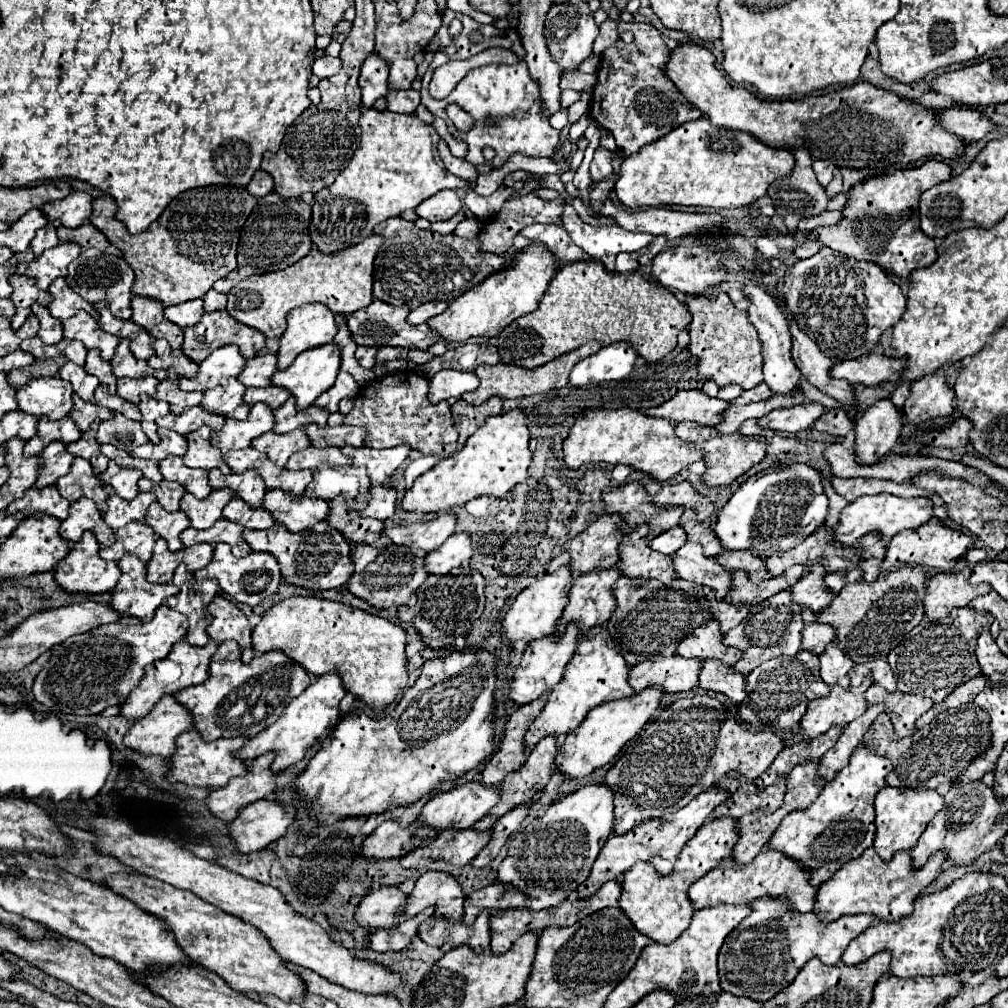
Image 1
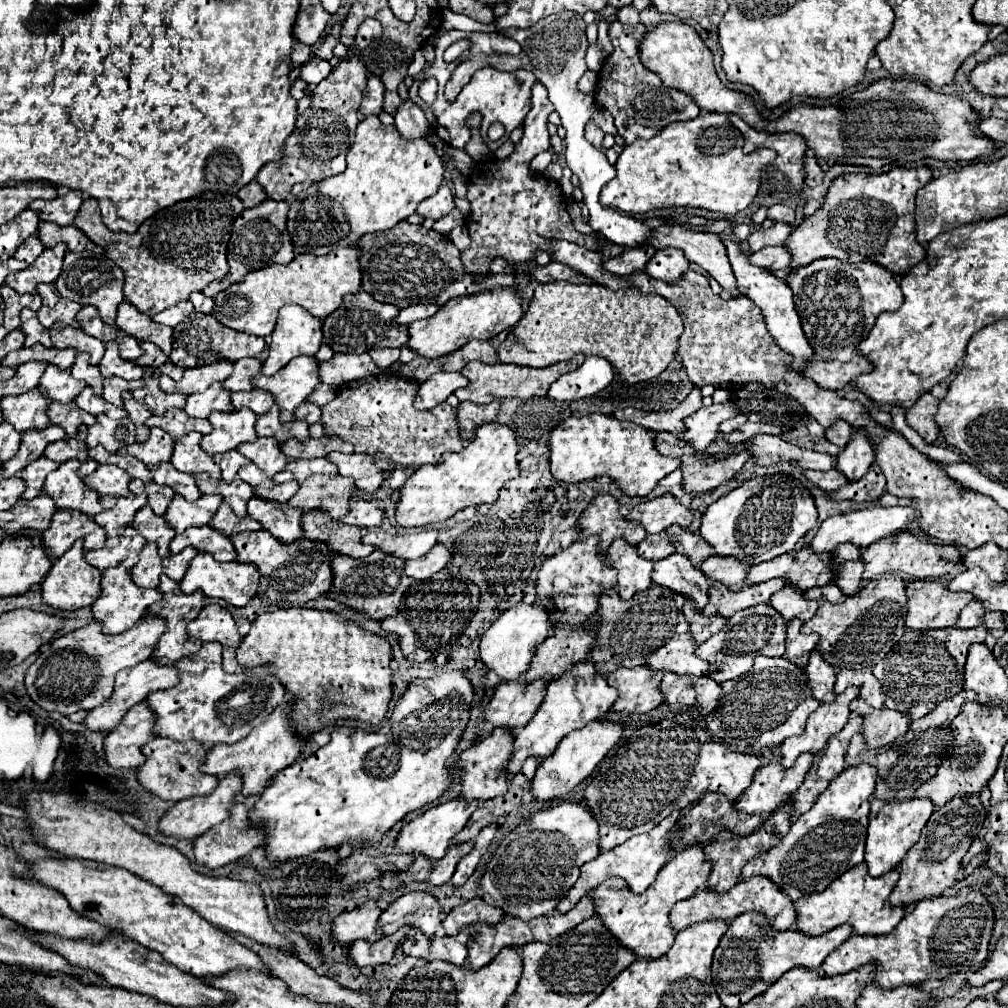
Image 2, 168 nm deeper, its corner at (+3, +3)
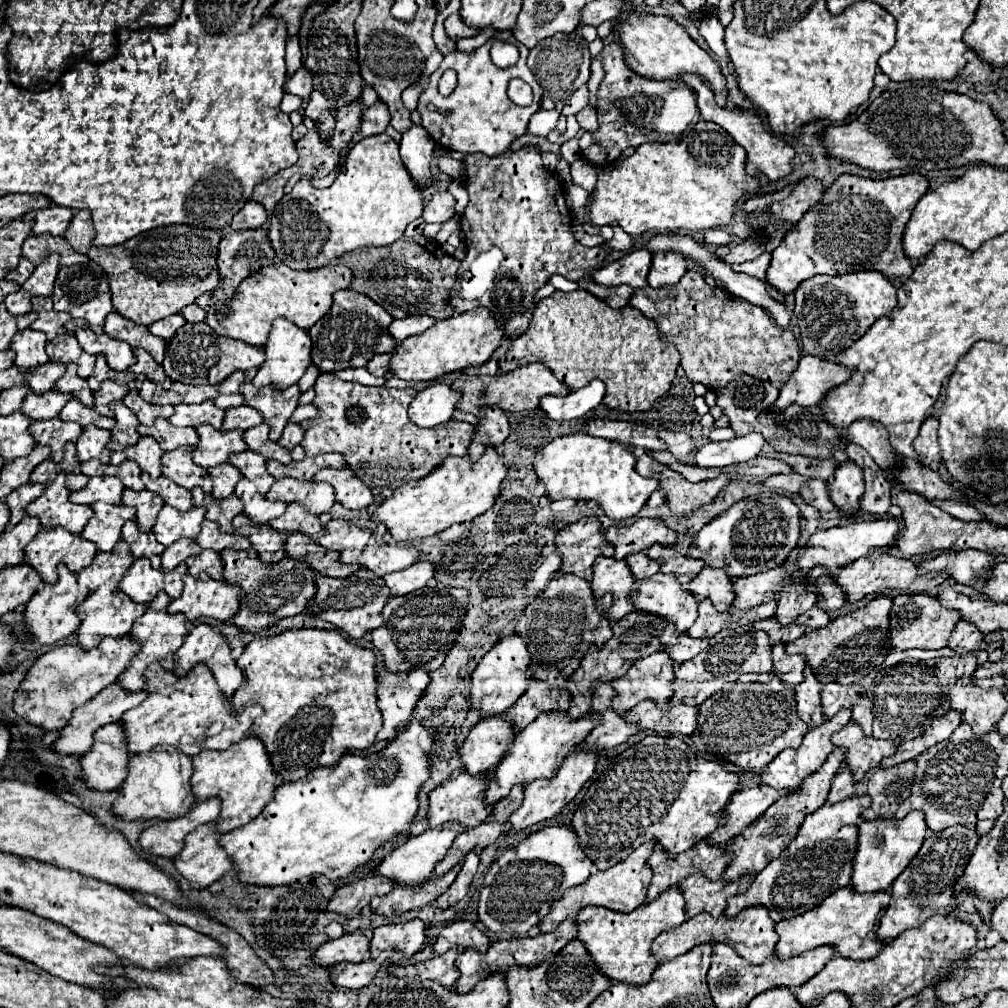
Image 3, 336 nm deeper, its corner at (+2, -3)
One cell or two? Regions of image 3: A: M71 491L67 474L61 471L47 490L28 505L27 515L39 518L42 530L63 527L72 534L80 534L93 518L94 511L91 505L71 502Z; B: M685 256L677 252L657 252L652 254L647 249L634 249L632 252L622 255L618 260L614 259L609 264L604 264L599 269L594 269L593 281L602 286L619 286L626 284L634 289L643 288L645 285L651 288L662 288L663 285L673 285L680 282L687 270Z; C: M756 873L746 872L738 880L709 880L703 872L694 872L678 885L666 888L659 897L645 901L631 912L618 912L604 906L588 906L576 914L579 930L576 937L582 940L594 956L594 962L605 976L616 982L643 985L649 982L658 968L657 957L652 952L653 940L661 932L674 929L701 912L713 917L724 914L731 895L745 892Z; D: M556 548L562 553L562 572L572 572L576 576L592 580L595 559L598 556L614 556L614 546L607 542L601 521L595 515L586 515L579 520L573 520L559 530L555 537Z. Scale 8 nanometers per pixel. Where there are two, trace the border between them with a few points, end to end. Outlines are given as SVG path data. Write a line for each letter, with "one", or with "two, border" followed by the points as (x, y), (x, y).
A: one
B: two, border (652, 254), (646, 275), (648, 284)
C: two, border (678, 884), (684, 898), (685, 910), (690, 916)
D: one

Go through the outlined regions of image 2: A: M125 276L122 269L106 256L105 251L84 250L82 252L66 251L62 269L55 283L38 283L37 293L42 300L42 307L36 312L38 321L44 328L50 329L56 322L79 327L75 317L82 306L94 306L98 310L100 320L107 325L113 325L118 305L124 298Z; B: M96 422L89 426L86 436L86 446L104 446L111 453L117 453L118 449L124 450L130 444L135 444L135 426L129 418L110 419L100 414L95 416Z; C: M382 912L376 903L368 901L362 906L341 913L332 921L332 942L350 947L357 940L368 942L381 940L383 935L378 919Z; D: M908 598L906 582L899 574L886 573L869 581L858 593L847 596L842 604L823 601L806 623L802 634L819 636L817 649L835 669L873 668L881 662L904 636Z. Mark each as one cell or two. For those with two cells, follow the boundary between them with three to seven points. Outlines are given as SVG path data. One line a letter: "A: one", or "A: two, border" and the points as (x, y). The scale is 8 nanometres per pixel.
A: two, border (55, 283), (55, 288), (63, 297), (76, 301), (81, 306)
B: one
C: one
D: one

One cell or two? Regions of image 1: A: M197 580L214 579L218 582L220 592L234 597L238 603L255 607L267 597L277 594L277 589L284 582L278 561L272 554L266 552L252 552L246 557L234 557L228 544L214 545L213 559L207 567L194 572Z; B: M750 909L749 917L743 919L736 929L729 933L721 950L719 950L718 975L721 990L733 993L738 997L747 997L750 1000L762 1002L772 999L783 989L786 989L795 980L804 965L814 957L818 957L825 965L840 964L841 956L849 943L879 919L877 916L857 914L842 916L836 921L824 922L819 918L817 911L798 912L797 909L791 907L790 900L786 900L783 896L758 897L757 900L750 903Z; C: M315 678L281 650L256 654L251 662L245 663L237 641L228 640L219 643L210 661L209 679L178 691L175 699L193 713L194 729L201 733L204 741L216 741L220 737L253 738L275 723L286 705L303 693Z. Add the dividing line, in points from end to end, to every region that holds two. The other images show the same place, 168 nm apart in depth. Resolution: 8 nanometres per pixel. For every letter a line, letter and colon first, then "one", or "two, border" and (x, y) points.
A: one
B: one
C: one

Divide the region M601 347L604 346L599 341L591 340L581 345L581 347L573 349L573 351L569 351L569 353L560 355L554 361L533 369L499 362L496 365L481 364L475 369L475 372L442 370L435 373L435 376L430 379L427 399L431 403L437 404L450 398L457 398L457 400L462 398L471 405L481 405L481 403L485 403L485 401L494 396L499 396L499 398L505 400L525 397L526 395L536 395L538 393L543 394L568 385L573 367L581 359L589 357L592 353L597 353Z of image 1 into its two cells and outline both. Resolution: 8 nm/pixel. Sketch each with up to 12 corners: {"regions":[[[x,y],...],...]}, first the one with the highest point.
{"regions":[[[591,340],[533,369],[481,364],[476,391],[481,405],[543,394],[569,384],[573,367],[604,346]],[[439,371],[429,382],[434,404],[480,385],[475,372]]]}

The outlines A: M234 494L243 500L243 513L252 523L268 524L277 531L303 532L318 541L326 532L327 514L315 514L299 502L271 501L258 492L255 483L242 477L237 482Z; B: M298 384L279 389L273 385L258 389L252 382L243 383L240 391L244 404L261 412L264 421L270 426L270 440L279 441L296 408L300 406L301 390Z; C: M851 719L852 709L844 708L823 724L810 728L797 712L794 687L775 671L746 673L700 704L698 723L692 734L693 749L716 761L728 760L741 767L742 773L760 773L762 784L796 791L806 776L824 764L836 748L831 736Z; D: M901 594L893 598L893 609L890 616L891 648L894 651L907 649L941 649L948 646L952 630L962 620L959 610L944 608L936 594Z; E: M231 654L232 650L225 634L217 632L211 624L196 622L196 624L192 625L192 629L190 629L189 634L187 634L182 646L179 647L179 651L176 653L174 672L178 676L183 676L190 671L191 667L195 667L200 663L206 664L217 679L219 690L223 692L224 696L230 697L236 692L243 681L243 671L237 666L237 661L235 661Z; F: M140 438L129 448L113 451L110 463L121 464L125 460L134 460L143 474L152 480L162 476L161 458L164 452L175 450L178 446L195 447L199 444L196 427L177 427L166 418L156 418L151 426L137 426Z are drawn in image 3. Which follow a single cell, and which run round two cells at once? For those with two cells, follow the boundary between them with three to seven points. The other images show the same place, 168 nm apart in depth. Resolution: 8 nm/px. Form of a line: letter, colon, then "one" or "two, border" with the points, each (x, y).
A: two, border (288, 503), (284, 511), (268, 523)
B: one
C: two, border (810, 728), (802, 736), (797, 747), (783, 749), (760, 773)
D: one
E: one
F: two, border (140, 436), (150, 435), (164, 451)

